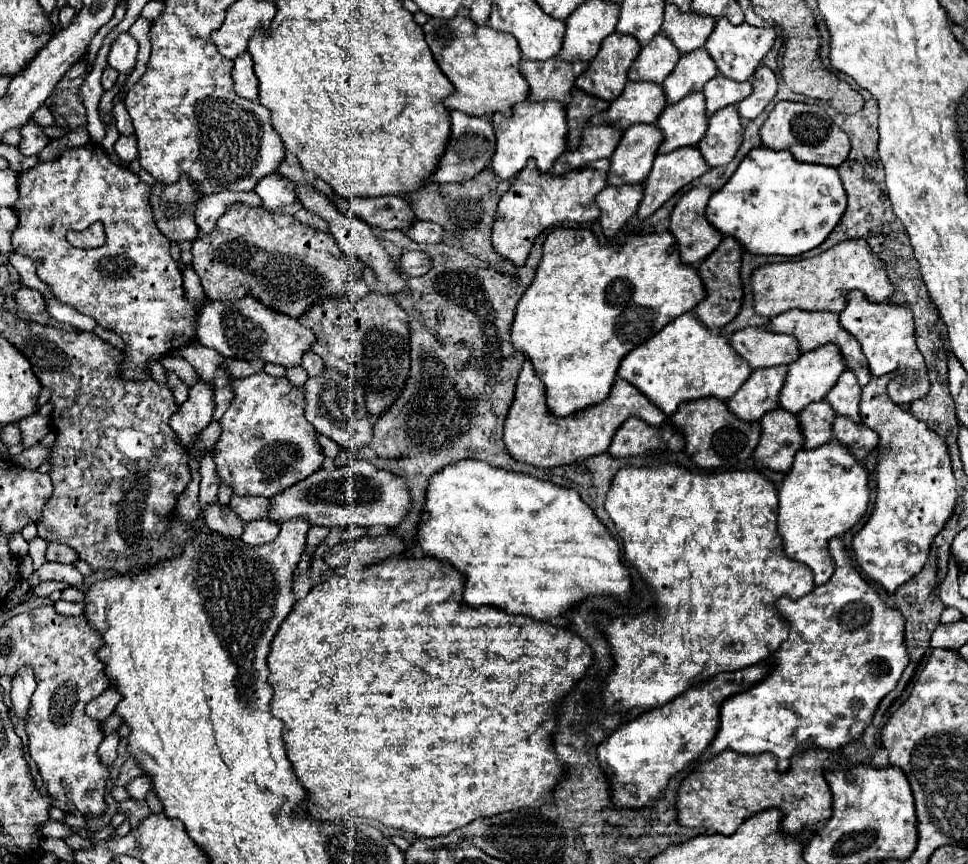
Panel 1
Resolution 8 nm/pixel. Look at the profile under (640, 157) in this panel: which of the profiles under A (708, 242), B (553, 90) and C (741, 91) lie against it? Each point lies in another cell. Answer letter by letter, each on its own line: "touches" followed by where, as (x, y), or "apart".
A: apart
B: apart
C: apart

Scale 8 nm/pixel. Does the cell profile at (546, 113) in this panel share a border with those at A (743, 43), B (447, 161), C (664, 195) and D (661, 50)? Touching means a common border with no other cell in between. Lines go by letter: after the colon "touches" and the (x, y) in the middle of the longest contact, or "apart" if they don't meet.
A: apart
B: touches (494, 141)
C: apart
D: apart

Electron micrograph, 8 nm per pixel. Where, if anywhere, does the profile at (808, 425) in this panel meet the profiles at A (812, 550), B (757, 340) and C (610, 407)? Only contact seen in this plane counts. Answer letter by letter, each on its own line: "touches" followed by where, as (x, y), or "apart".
A: touches (818, 445)
B: apart
C: apart

